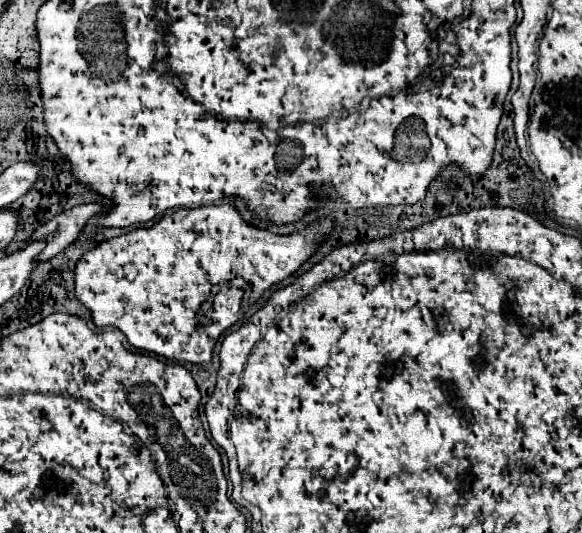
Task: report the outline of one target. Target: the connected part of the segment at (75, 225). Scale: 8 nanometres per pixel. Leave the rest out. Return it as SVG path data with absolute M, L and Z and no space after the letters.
M83 203L83 205L71 207L63 213L59 213L57 217L53 217L51 221L39 225L33 231L33 235L29 239L25 239L25 245L33 243L35 239L45 239L45 249L35 257L35 261L47 261L47 259L55 257L57 253L61 253L67 245L71 245L77 239L77 235L81 233L87 219L97 215L101 209L103 207L99 203Z

